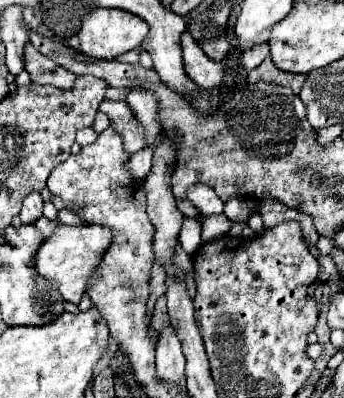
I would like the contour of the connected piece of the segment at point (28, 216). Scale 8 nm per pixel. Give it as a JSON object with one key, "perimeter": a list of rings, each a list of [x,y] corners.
{"perimeter":[[[32,192],[24,198],[24,206],[22,206],[22,212],[20,212],[20,218],[22,218],[22,224],[34,224],[40,216],[42,216],[42,198],[38,192]]]}

